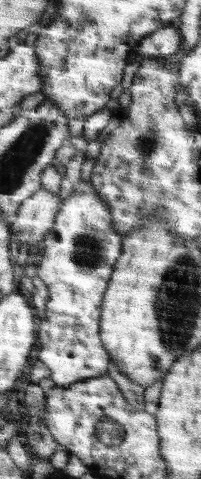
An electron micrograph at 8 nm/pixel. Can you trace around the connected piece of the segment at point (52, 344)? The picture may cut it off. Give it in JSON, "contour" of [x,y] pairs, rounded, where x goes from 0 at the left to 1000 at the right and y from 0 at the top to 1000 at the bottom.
{"contour":[[[388,380],[358,407],[313,420],[289,449],[274,453],[274,472],[214,499],[229,518],[214,539],[184,559],[184,576],[219,587],[234,599],[239,628],[224,637],[229,662],[199,672],[199,737],[189,749],[249,770],[279,806],[338,806],[363,800],[517,783],[537,770],[547,743],[498,712],[498,660],[512,616],[557,574],[567,551],[587,549],[597,520],[612,520],[597,493],[557,472],[552,430],[522,424],[473,401],[448,380]]]}

